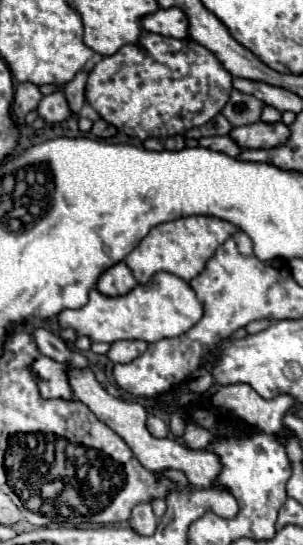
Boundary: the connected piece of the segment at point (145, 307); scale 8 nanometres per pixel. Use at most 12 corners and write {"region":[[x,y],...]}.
{"region":[[176,275],[130,293],[90,289],[58,325],[90,341],[178,337],[202,303]]}

